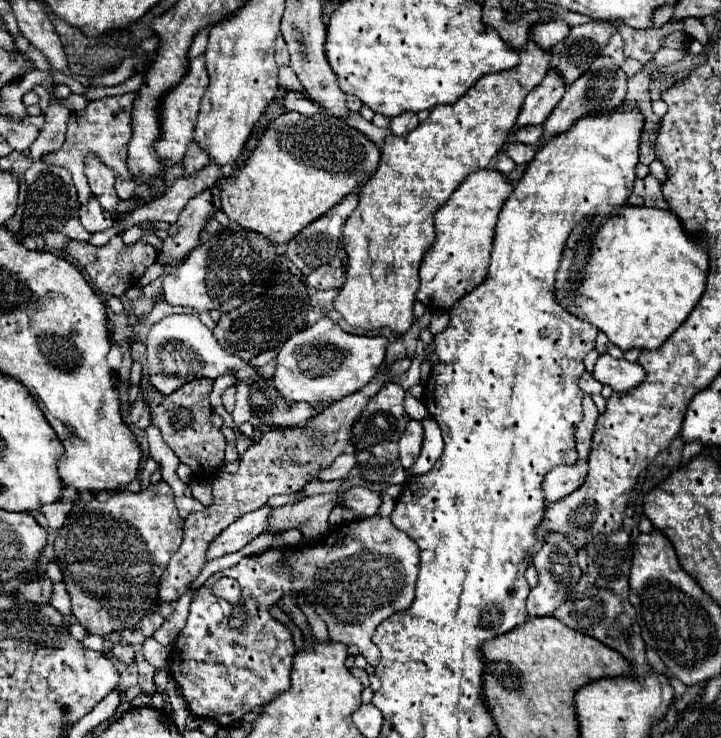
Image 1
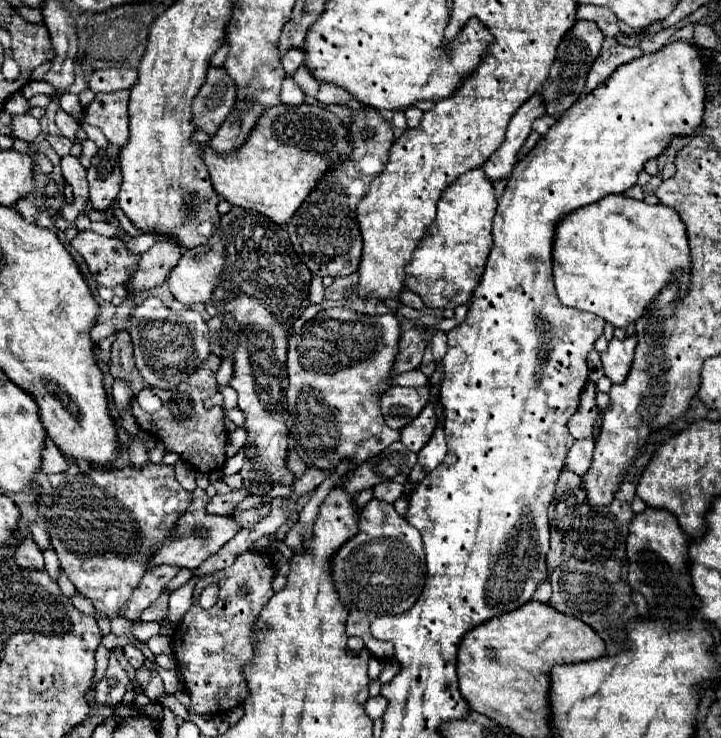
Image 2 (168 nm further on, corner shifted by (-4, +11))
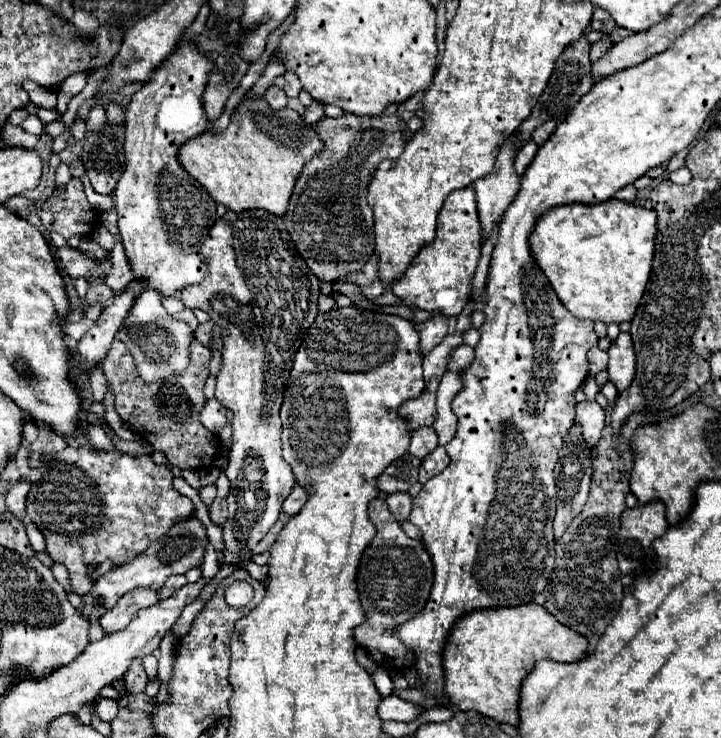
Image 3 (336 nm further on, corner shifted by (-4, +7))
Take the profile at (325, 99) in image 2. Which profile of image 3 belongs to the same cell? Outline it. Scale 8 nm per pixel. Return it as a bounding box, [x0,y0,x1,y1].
[302,100,324,124]

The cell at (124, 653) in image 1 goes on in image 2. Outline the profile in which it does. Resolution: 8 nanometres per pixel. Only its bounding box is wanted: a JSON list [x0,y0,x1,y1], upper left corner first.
[124,644,144,670]

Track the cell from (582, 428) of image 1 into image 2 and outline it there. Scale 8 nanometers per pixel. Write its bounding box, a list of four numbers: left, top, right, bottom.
[568,382,600,438]

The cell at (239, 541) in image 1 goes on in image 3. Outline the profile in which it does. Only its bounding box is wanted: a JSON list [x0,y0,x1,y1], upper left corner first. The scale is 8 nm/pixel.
[80,518,206,622]

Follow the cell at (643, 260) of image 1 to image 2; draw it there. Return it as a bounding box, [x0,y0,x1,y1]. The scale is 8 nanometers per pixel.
[554,194,690,328]

